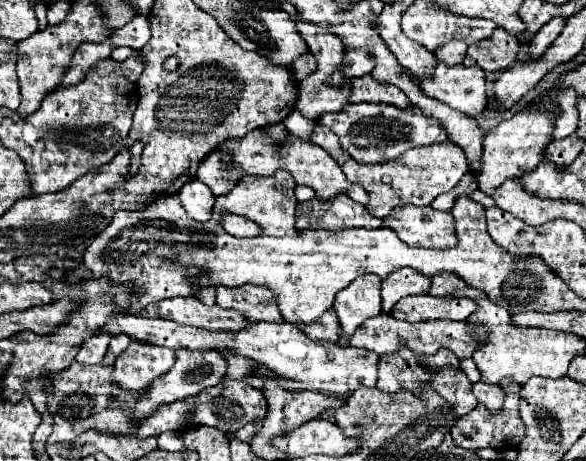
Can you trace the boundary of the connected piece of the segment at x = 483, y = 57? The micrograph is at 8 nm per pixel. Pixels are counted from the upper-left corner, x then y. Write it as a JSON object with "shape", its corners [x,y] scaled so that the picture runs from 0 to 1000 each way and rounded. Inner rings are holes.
{"shape":[[[846,61],[836,82],[799,100],[799,117],[788,139],[816,143],[826,156],[863,152],[887,108],[881,78],[870,78],[860,61]]]}

